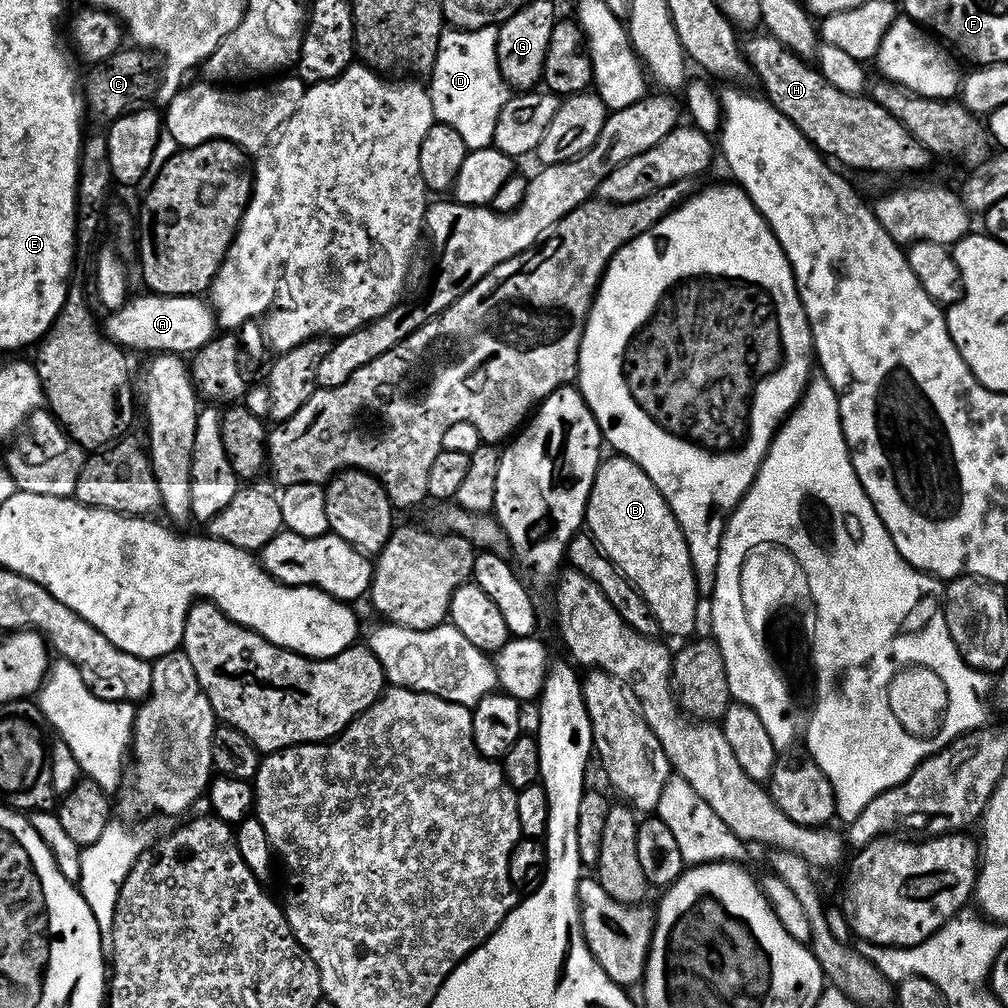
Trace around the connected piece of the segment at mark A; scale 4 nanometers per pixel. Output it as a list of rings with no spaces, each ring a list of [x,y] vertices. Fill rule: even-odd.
[[[133,295],[122,307],[109,311],[108,321],[105,324],[103,321],[102,328],[108,339],[121,348],[137,348],[147,354],[191,354],[217,335],[214,309],[207,299],[200,296],[143,295]]]

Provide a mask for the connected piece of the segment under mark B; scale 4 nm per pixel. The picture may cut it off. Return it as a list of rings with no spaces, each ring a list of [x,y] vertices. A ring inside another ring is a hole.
[[[625,456],[609,457],[597,467],[596,480],[590,486],[592,501],[586,504],[587,527],[604,553],[636,585],[642,598],[650,602],[661,633],[691,637],[696,628],[698,593],[686,538],[666,498],[647,474]]]

